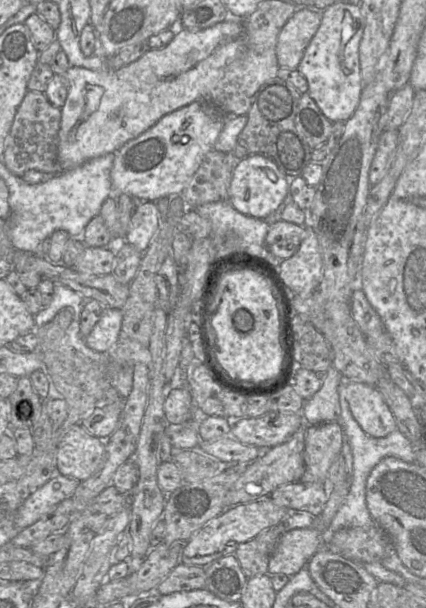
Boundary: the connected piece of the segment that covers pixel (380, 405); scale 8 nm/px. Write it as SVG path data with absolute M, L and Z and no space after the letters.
M345 380L345 395L353 417L367 435L381 438L397 429L394 415L375 386Z

